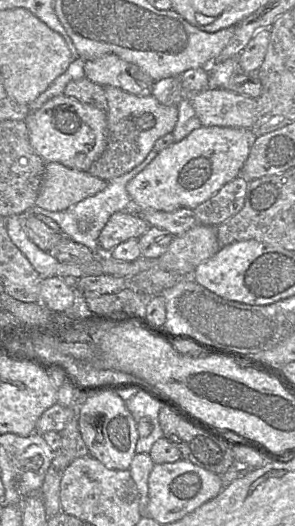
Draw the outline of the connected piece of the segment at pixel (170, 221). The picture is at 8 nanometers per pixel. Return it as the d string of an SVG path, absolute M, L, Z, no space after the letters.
M177 209L171 212L139 210L137 213L149 226L165 230L173 237L181 235L198 225L191 209Z

